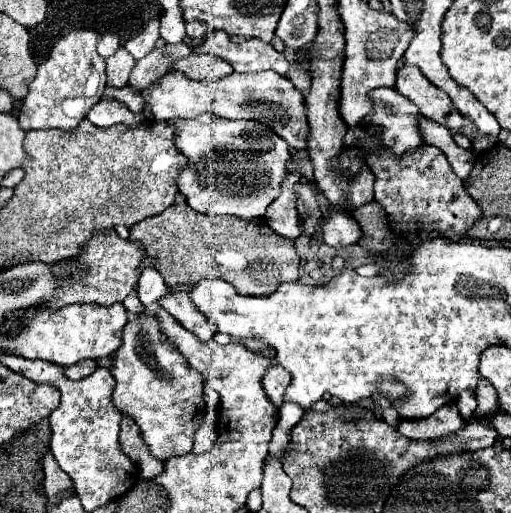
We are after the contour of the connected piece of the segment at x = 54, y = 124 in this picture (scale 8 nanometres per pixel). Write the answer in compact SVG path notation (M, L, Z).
M73 30L53 46L49 58L37 66L37 76L23 98L19 112L23 130L75 130L87 112L101 100L105 90L105 60L97 54L99 38L101 36L93 30Z

